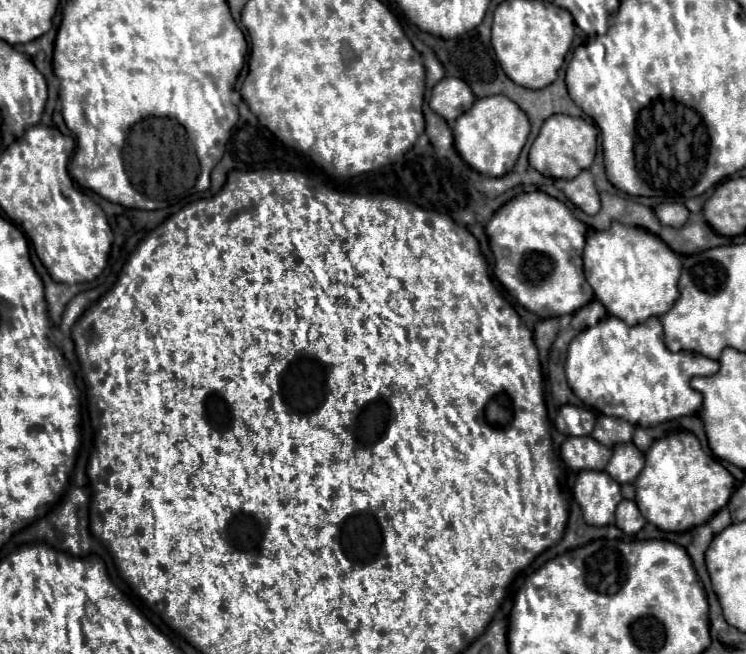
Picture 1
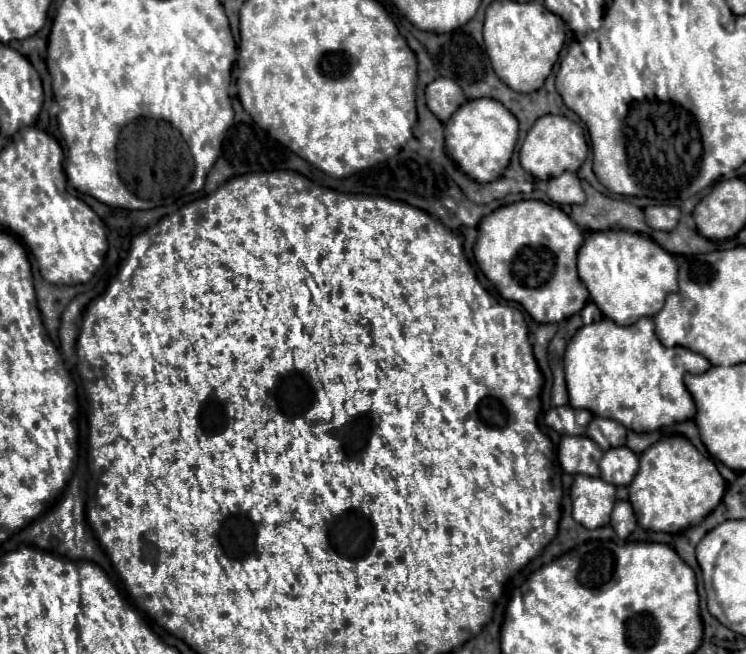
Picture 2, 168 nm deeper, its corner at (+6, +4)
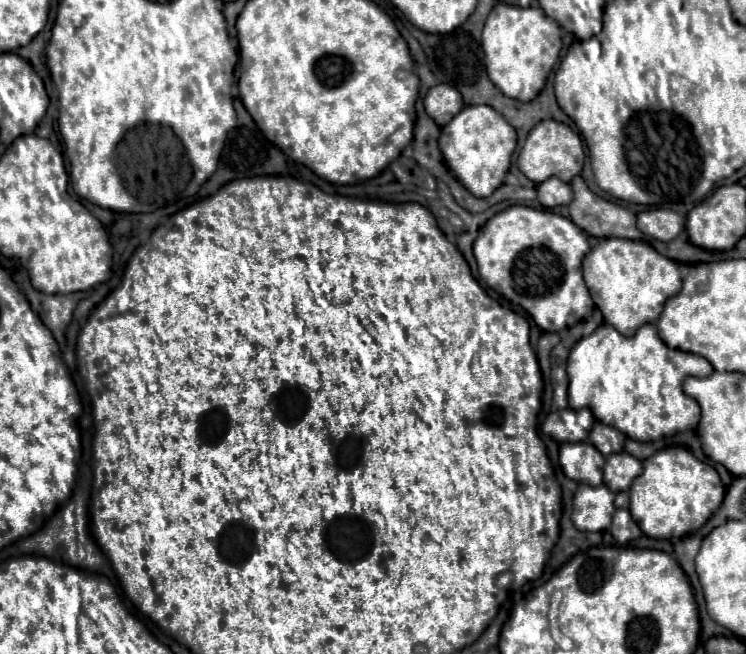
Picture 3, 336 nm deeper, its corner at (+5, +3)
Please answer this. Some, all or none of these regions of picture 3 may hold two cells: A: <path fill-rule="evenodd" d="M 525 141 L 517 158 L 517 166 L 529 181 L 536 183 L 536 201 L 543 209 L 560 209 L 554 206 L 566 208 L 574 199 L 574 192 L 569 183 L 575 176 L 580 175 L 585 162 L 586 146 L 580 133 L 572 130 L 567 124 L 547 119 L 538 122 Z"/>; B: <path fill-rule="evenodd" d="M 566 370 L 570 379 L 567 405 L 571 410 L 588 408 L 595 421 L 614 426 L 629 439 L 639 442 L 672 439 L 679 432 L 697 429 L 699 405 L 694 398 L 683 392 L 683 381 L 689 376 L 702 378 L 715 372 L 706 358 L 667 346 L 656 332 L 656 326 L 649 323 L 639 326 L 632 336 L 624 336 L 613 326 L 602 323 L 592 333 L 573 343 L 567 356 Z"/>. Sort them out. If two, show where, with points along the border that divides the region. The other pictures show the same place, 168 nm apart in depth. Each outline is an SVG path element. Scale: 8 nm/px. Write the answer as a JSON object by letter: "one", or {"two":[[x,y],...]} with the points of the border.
{"A":{"two":[[568,183],[557,176],[552,176],[537,185]]},"B":"one"}

